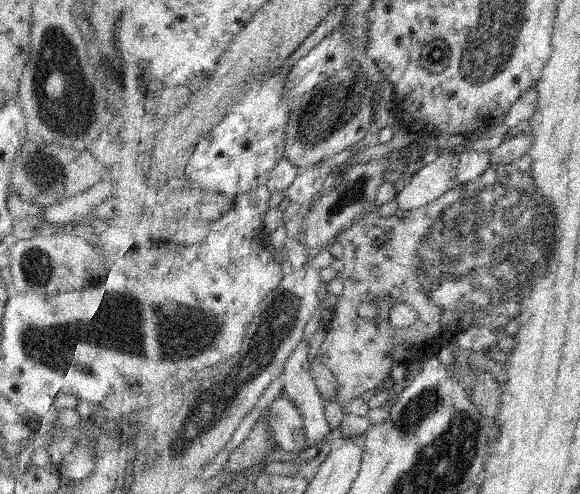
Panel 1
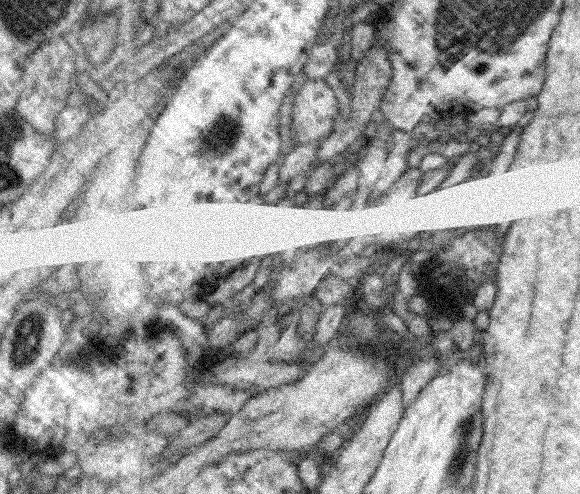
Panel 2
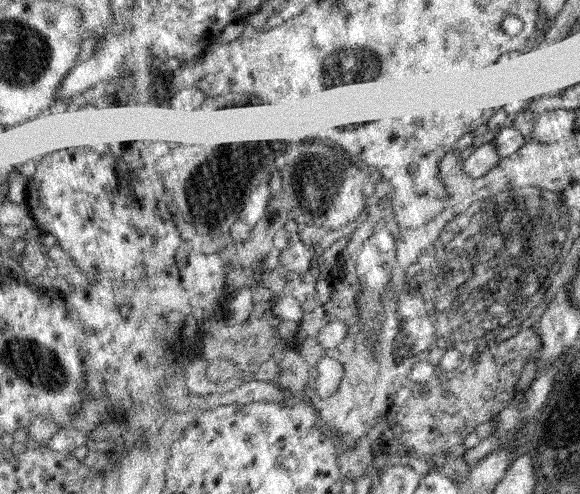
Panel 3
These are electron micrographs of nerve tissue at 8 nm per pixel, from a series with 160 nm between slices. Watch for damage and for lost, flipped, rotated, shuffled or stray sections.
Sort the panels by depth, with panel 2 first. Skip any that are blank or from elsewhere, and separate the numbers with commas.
2, 1, 3

